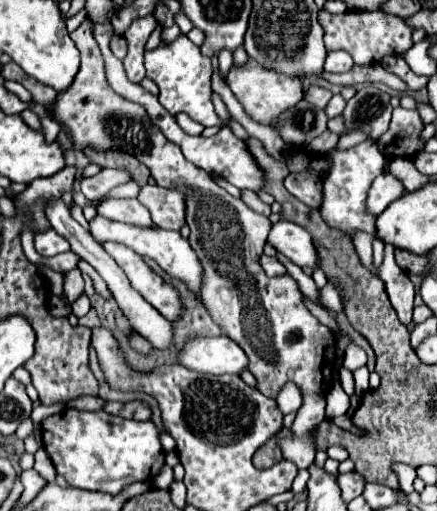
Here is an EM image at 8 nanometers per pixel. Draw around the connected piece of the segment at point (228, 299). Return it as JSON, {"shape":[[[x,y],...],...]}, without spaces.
{"shape":[[[86,17],[82,25],[74,31],[72,39],[76,41],[76,47],[80,51],[82,63],[80,71],[74,77],[74,83],[70,89],[60,91],[56,95],[56,101],[50,105],[50,115],[52,119],[60,125],[58,133],[58,143],[62,143],[62,151],[84,151],[84,149],[96,149],[98,153],[116,149],[124,151],[128,155],[134,155],[140,163],[144,163],[152,177],[156,179],[158,185],[162,187],[178,187],[186,195],[186,221],[190,227],[190,247],[196,251],[198,259],[204,265],[204,285],[202,285],[202,299],[206,309],[210,311],[212,319],[222,327],[222,331],[234,339],[246,353],[248,357],[248,369],[256,377],[256,389],[264,393],[266,397],[276,397],[278,391],[282,389],[284,383],[294,381],[302,393],[304,393],[304,403],[298,409],[298,415],[290,427],[292,435],[286,439],[278,441],[278,447],[282,449],[284,459],[292,461],[298,469],[306,469],[308,463],[312,463],[316,455],[316,443],[314,435],[318,425],[326,419],[324,407],[326,407],[326,391],[332,383],[332,361],[336,355],[336,339],[330,329],[326,329],[312,313],[304,307],[302,303],[302,291],[298,289],[298,283],[290,275],[282,277],[268,277],[262,271],[260,265],[260,253],[264,249],[268,231],[272,227],[270,219],[264,215],[254,213],[242,199],[232,197],[226,193],[222,187],[218,187],[208,173],[204,173],[198,167],[190,167],[190,163],[184,159],[182,151],[178,145],[170,143],[154,123],[150,125],[150,117],[146,115],[146,109],[138,103],[132,103],[118,93],[114,93],[104,79],[104,59],[100,53],[100,47],[92,35],[94,23]]]}

